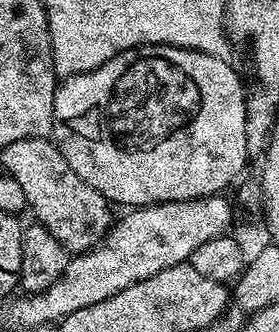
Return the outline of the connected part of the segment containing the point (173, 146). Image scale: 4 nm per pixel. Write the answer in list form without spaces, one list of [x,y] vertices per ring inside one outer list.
[[[147,45],[127,49],[111,61],[99,65],[99,69],[91,69],[87,73],[79,73],[62,78],[57,84],[55,93],[55,105],[53,106],[53,133],[52,140],[57,144],[58,149],[67,157],[67,165],[91,185],[103,197],[108,199],[110,204],[126,203],[124,206],[129,209],[138,207],[150,207],[153,203],[178,203],[179,201],[191,201],[192,199],[207,199],[211,195],[220,195],[226,189],[228,183],[236,184],[242,178],[241,170],[245,162],[251,159],[247,149],[247,109],[245,101],[247,98],[247,87],[241,84],[237,71],[232,67],[229,59],[211,57],[202,51],[192,51],[182,47],[171,45]]]

